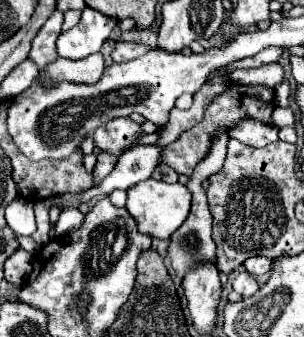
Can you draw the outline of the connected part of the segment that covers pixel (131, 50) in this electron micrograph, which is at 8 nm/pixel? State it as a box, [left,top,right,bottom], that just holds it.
[112,42,150,62]

